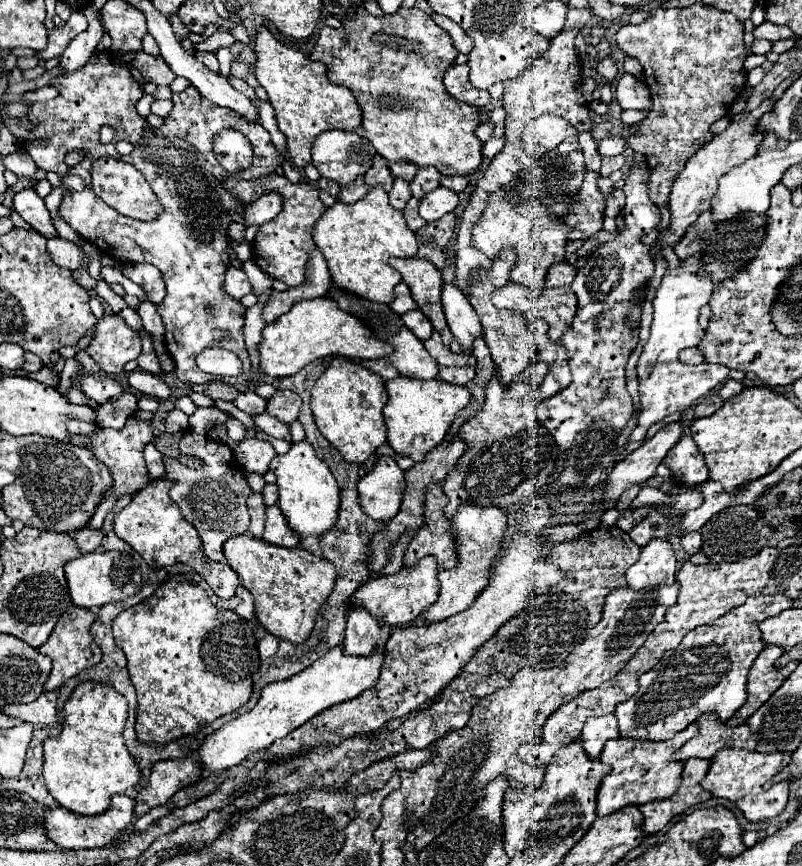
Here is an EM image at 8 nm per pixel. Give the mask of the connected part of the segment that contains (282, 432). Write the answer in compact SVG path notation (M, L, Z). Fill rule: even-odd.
M268 413L256 415L256 417L254 417L254 425L256 425L256 429L264 431L264 433L270 435L270 437L290 441L290 429L288 429L288 425L276 421L276 417L270 417Z

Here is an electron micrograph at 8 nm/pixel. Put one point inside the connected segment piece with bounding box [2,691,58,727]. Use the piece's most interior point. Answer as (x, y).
(42, 711)

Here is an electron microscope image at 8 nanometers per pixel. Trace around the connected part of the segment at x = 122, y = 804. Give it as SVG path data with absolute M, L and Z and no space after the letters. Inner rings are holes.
M114 795L110 809L106 813L94 815L94 817L68 813L68 809L62 809L62 807L46 809L46 815L44 815L46 835L62 849L94 849L94 847L104 847L104 845L112 843L132 823L132 819L134 819L134 805L136 805L136 801L132 797L128 797L128 795Z

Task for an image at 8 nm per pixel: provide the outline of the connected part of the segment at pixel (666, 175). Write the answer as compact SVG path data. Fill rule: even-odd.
M696 3L686 9L656 9L650 13L652 17L640 25L624 25L616 33L616 43L622 53L628 57L636 57L644 67L644 81L654 95L654 109L644 119L644 127L640 127L638 135L628 135L626 141L630 149L640 151L646 157L646 165L650 169L650 199L658 207L666 207L666 193L672 189L672 181L678 171L686 165L688 157L696 153L708 139L710 123L718 121L728 113L728 107L746 87L746 69L744 59L748 57L748 49L744 45L744 23L738 21L736 15L718 11L710 5Z

